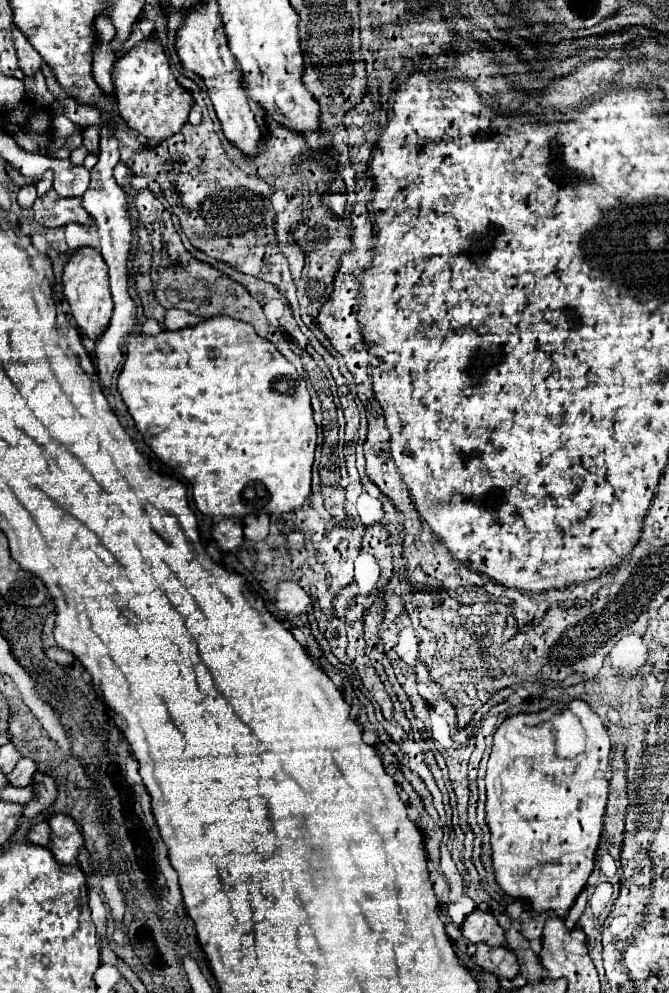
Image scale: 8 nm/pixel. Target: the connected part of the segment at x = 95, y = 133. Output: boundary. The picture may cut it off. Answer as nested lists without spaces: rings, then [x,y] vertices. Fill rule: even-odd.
[[[95,126],[83,130],[83,146],[91,154],[99,154],[99,130],[95,130]]]

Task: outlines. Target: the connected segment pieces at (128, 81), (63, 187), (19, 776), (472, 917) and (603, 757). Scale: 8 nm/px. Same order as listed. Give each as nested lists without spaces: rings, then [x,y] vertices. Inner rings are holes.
[[[155,36],[143,38],[125,56],[117,58],[113,68],[113,84],[121,118],[129,128],[143,134],[149,146],[155,146],[179,132],[193,108],[193,94],[175,80],[161,40]]]
[[[53,158],[53,172],[55,172],[55,192],[63,198],[83,196],[89,186],[89,170],[85,166],[73,166],[69,160]]]
[[[21,758],[19,760],[19,766],[15,766],[15,770],[11,774],[7,774],[7,780],[11,782],[11,786],[27,786],[31,784],[33,780],[33,774],[37,774],[39,768],[35,766],[33,760],[27,760],[27,758]]]
[[[475,908],[463,922],[463,938],[473,944],[487,942],[489,946],[501,946],[505,942],[505,932],[497,924],[493,912]]]
[[[571,700],[569,704],[565,704],[563,708],[555,708],[557,702],[553,702],[549,708],[539,710],[535,714],[513,714],[507,716],[505,722],[499,726],[499,730],[495,732],[493,738],[493,752],[489,756],[487,762],[487,826],[491,830],[491,848],[493,848],[493,868],[495,868],[495,880],[497,884],[513,898],[527,898],[527,904],[541,912],[541,910],[551,910],[557,916],[565,918],[571,904],[575,902],[575,898],[579,896],[579,892],[583,890],[583,886],[587,884],[587,878],[593,872],[593,860],[595,860],[595,852],[599,846],[599,836],[601,836],[601,828],[603,828],[603,814],[605,814],[605,806],[607,806],[607,794],[609,794],[609,780],[607,780],[607,772],[609,772],[609,762],[611,762],[611,738],[609,732],[603,724],[603,720],[599,718],[599,714],[589,706],[589,702],[585,700]]]

